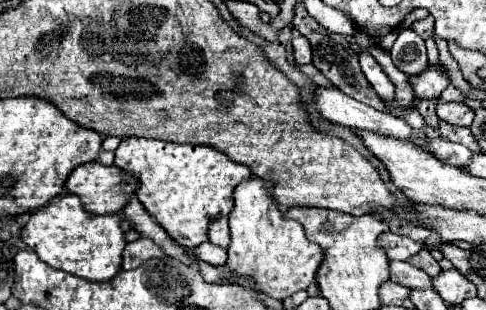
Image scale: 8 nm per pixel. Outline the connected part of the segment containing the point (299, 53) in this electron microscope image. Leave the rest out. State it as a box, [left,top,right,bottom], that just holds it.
[291,37,312,65]

